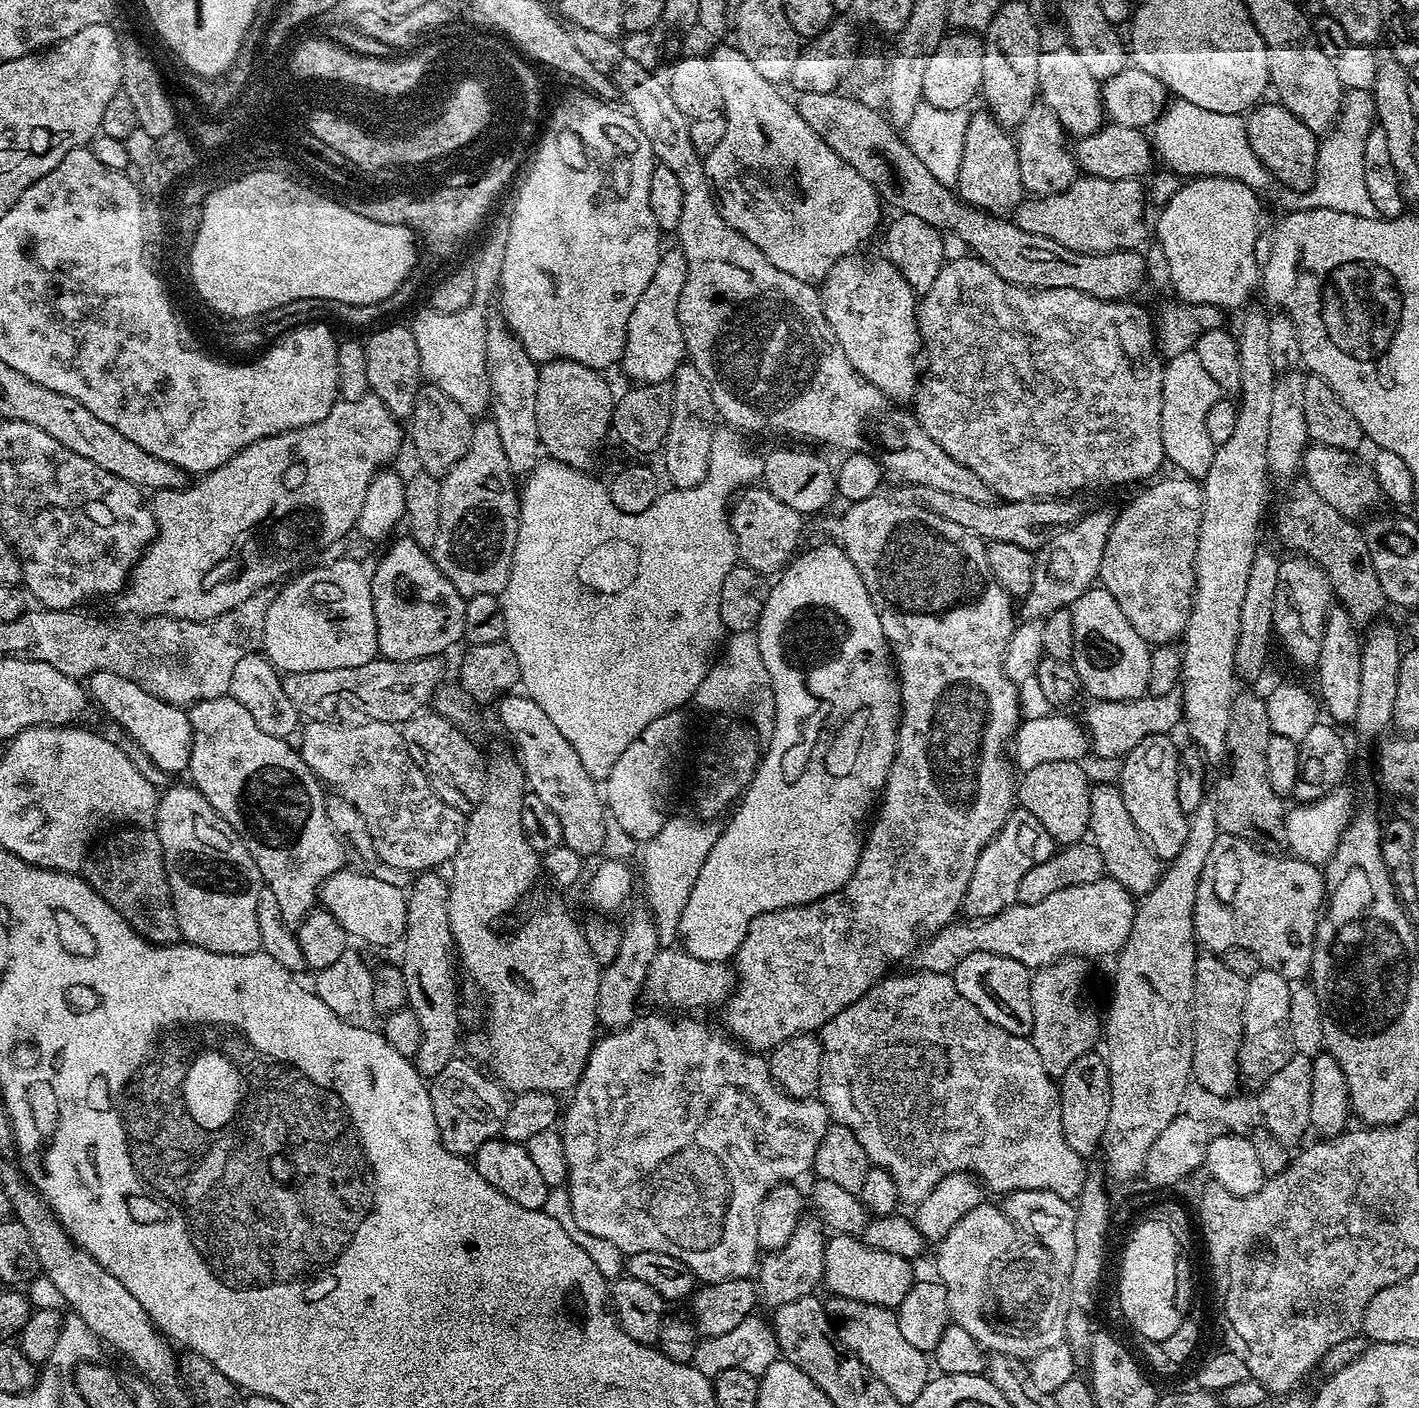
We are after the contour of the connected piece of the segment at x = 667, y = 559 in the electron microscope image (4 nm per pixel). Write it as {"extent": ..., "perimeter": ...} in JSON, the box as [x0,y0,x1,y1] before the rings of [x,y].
{"extent":[499,426,764,782],"perimeter":[[[720,426],[712,433],[710,442],[710,466],[706,478],[693,488],[673,487],[672,492],[661,491],[654,506],[642,510],[642,514],[626,514],[610,502],[607,483],[602,479],[595,480],[587,471],[572,468],[562,461],[551,458],[541,459],[540,463],[528,473],[519,493],[520,525],[516,535],[516,545],[512,555],[512,569],[503,592],[499,593],[500,605],[506,618],[504,635],[506,643],[514,650],[514,658],[518,658],[520,667],[519,683],[524,684],[523,691],[558,726],[559,732],[566,737],[566,742],[578,750],[578,758],[582,758],[582,766],[586,766],[586,774],[597,782],[602,782],[610,774],[614,762],[618,757],[654,722],[654,718],[662,718],[662,714],[683,709],[684,703],[691,701],[712,666],[722,648],[722,641],[726,636],[726,629],[720,613],[720,599],[722,598],[722,582],[726,582],[726,574],[737,567],[736,539],[730,519],[730,498],[736,493],[755,485],[764,475],[764,456],[752,448],[744,445],[739,431],[731,426]]]}

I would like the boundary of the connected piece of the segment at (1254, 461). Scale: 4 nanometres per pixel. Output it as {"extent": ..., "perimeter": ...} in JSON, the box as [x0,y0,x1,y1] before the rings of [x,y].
{"extent":[1182,311,1278,757],"perimeter":[[[1245,311],[1244,317],[1240,320],[1240,332],[1238,331],[1239,357],[1241,362],[1241,384],[1238,391],[1238,423],[1234,425],[1234,434],[1227,442],[1217,444],[1214,462],[1210,462],[1210,470],[1202,478],[1204,489],[1204,505],[1202,506],[1202,518],[1200,519],[1200,529],[1196,535],[1196,591],[1192,594],[1192,609],[1188,615],[1188,624],[1184,628],[1182,637],[1182,695],[1184,697],[1184,718],[1183,727],[1188,727],[1188,736],[1205,752],[1208,756],[1223,757],[1224,747],[1226,746],[1226,730],[1230,726],[1230,710],[1234,706],[1234,698],[1238,691],[1238,677],[1236,675],[1236,663],[1234,662],[1234,650],[1238,646],[1238,630],[1240,629],[1240,615],[1242,614],[1242,598],[1246,598],[1246,581],[1250,579],[1250,562],[1254,562],[1254,554],[1258,547],[1256,539],[1260,536],[1260,519],[1264,516],[1264,495],[1268,492],[1268,459],[1266,458],[1266,434],[1270,430],[1270,410],[1273,403],[1273,393],[1278,373],[1274,362],[1270,362],[1270,319],[1267,315],[1263,316],[1260,312]]]}

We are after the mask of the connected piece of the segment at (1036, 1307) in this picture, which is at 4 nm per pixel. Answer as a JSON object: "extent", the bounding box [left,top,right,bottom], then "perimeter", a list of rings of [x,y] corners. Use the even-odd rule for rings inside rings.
{"extent":[935,1203,1072,1361],"perimeter":[[[980,1203],[944,1235],[937,1248],[940,1249],[936,1252],[935,1275],[946,1286],[951,1323],[962,1326],[989,1353],[1001,1352],[1027,1361],[1038,1350],[1065,1343],[1066,1314],[1070,1311],[1072,1293],[1068,1273],[1029,1232],[1005,1214],[1003,1207]]]}

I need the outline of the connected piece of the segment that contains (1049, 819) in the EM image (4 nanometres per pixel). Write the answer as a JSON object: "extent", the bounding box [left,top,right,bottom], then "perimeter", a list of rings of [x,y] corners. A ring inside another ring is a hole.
{"extent":[1018,760,1092,846],"perimeter":[[[1079,760],[1044,762],[1025,771],[1018,780],[1019,807],[1030,810],[1042,822],[1046,834],[1060,846],[1081,843],[1089,835],[1092,788],[1083,766]]]}

